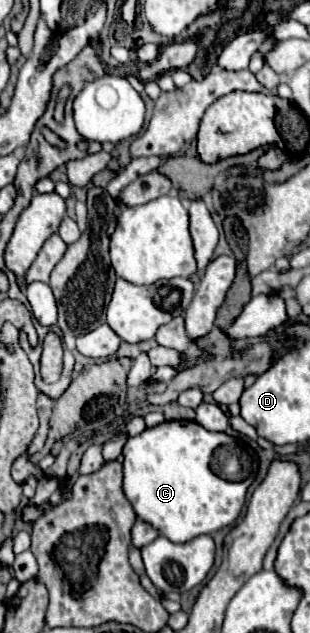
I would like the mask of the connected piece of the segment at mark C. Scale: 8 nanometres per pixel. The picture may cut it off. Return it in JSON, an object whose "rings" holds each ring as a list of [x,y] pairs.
{"rings":[[[165,421],[157,427],[151,427],[151,429],[145,429],[141,435],[137,437],[131,437],[125,447],[123,447],[123,491],[127,495],[127,499],[131,501],[135,513],[139,519],[147,521],[149,525],[153,525],[163,537],[167,537],[169,541],[173,543],[187,543],[191,541],[193,537],[199,537],[199,535],[211,535],[223,527],[229,527],[237,521],[237,517],[241,515],[241,509],[245,505],[245,495],[247,495],[247,489],[249,485],[253,483],[253,459],[251,455],[245,451],[245,447],[231,435],[227,433],[213,433],[213,431],[207,431],[205,427],[201,427],[199,423],[195,421]]]}

